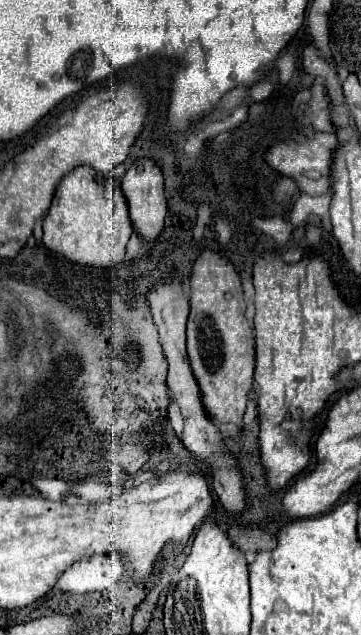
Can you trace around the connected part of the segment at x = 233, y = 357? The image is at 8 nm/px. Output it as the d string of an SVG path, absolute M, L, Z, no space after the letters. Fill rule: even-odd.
M202 250L194 260L190 274L190 318L188 318L188 358L192 364L192 372L200 386L202 404L206 408L206 416L216 424L236 424L242 430L242 416L246 412L246 404L252 392L252 376L254 376L254 334L252 326L246 320L246 302L242 284L232 262L222 258L212 250Z

